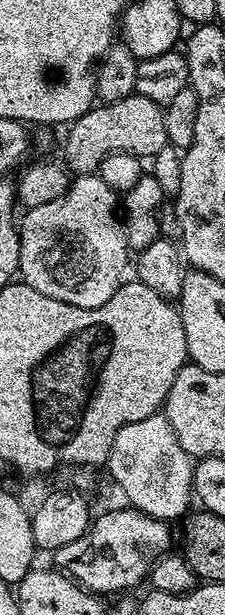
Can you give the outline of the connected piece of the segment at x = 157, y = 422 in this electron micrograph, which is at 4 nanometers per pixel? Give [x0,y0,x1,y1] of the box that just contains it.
[107,415,194,523]

